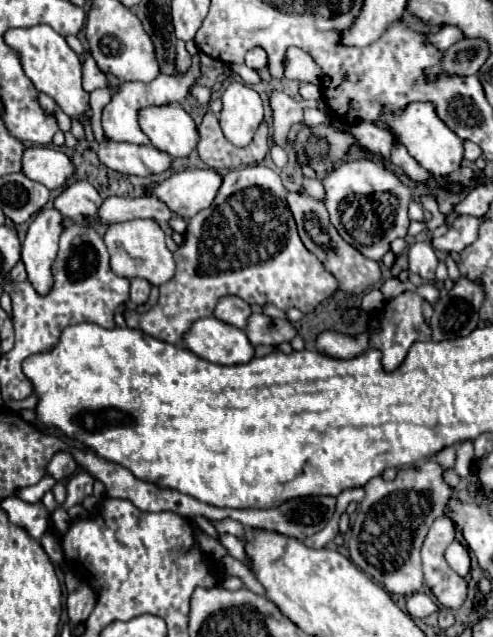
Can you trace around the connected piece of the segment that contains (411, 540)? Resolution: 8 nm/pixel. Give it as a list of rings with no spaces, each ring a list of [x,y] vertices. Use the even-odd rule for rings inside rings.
[[[427,459],[399,469],[393,481],[375,477],[363,489],[365,497],[359,503],[359,513],[349,539],[351,561],[375,581],[385,585],[387,593],[413,595],[421,591],[423,571],[419,549],[431,523],[437,517],[447,515],[447,501],[453,497],[453,489],[443,479],[443,467],[437,461]]]

